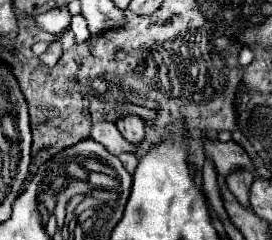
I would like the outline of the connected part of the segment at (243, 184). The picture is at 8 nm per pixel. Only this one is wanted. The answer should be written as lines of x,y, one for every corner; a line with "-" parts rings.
237,168
233,172
229,172
227,176
227,188
233,192
233,196
245,206
245,208
251,208
249,206
249,186
253,182
253,174
245,168

